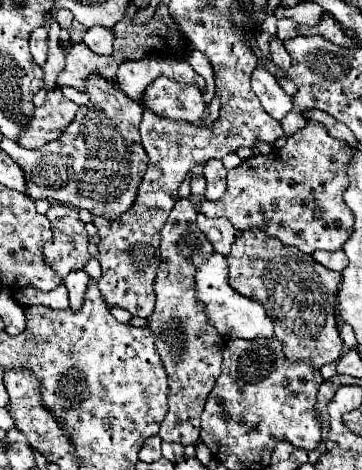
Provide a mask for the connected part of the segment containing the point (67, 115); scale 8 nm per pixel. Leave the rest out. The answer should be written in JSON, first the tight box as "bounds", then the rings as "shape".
{"bounds":[17,87,79,149],"shape":[[[57,87],[47,91],[45,103],[35,109],[35,115],[29,119],[27,127],[19,133],[17,145],[25,149],[41,149],[45,143],[59,139],[59,135],[75,119],[77,109],[79,105],[65,99]]]}

